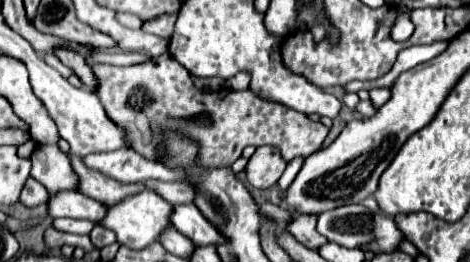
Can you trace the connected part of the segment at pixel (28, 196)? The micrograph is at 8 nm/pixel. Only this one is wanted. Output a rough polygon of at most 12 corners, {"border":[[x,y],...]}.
{"border":[[35,178],[21,192],[27,208],[47,204],[49,192]]}

